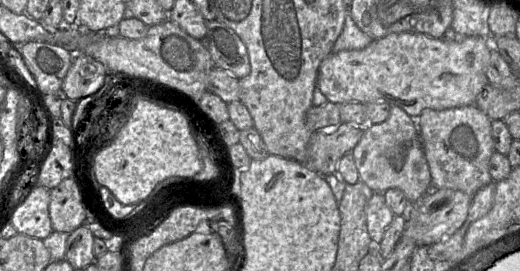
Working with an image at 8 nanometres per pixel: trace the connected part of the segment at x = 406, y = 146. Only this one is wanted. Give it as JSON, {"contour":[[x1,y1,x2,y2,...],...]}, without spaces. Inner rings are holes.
{"contour":[[393,105,387,120,379,124,366,124,362,137,351,151,360,181,374,193,397,188,404,192,410,206,418,203,430,190,430,168,424,154,416,119]]}

